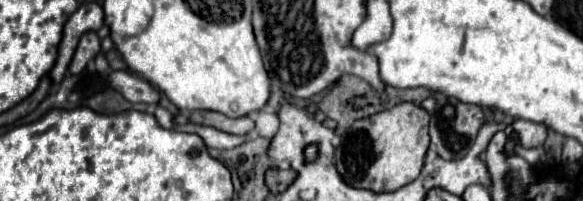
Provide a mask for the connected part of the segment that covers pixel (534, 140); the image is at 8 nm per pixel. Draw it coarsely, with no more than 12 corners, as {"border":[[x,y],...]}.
{"border":[[514,120],[524,148],[542,146],[548,128],[544,124]]}

